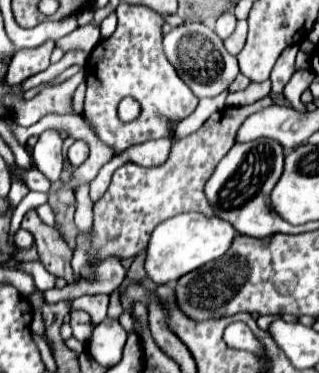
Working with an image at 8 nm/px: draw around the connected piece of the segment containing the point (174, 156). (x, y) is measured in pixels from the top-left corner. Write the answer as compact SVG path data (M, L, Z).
M269 97L255 101L253 105L243 107L225 107L213 113L201 129L187 137L177 137L175 131L169 133L171 151L165 163L157 167L141 167L135 163L121 165L111 179L107 193L93 205L93 237L85 237L79 233L77 247L73 249L71 267L75 275L83 277L89 267L97 265L105 257L121 257L129 259L147 249L149 237L161 221L185 213L185 211L199 211L207 217L213 215L213 207L205 199L205 183L213 175L217 163L225 157L237 137L239 125L255 111L271 105Z

